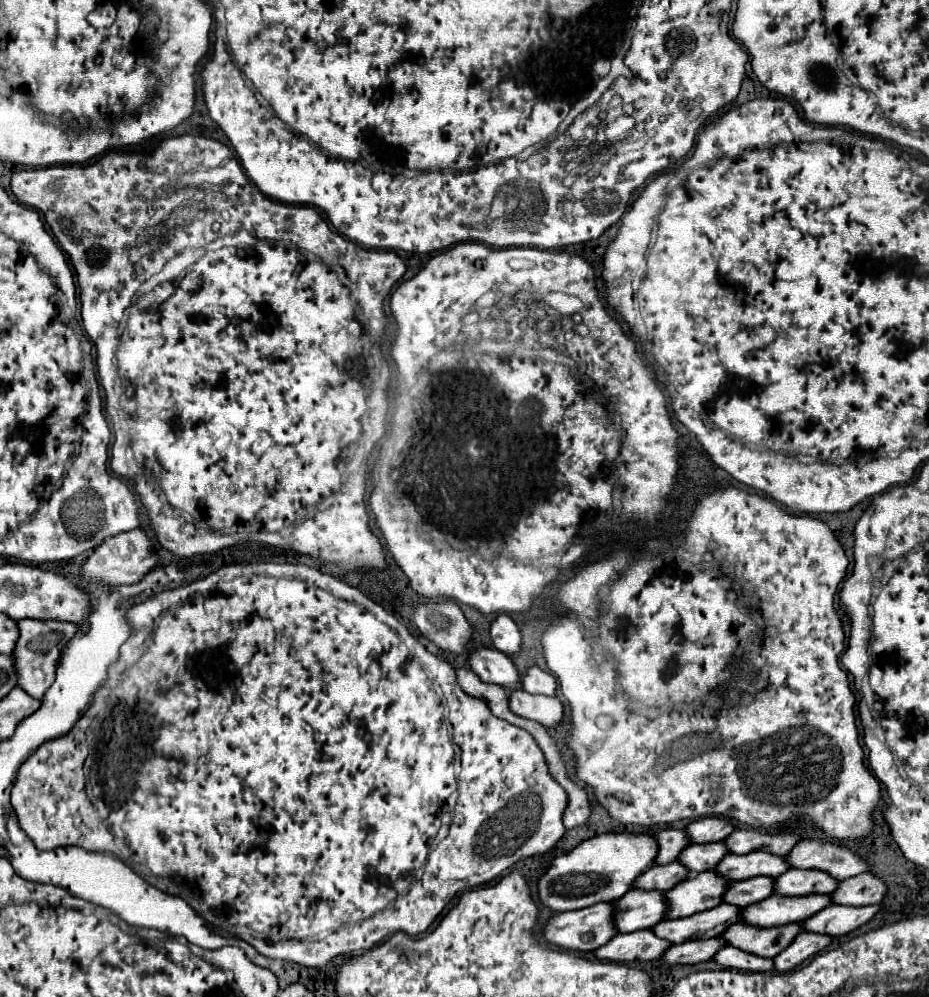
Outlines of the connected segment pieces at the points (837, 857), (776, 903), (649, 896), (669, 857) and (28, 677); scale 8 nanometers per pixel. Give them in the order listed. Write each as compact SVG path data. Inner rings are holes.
M820 839L800 841L788 855L786 861L796 869L822 869L836 879L848 879L870 869L868 861L844 845Z
M770 895L768 899L744 907L742 921L756 927L778 927L786 923L802 923L808 917L816 915L824 907L830 907L834 901L830 895L804 895L804 897L782 897Z
M632 889L616 903L616 929L620 933L632 933L640 929L652 929L666 919L668 901L662 891Z
M678 829L660 831L660 833L656 833L656 839L658 839L658 845L660 845L656 863L660 863L660 865L676 861L678 855L690 845L688 835L684 831L678 831Z
M22 619L18 621L18 627L20 639L16 643L18 647L14 655L16 655L16 669L20 671L20 687L34 699L42 699L42 695L54 683L62 647L80 631L80 627L68 621L38 621L38 619Z

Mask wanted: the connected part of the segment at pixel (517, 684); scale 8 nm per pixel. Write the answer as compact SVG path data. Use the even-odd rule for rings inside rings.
M478 649L470 655L470 667L482 681L500 685L508 691L522 689L522 677L514 661L496 649Z

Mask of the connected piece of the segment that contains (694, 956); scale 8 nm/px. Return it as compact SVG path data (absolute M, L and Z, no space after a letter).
M712 937L712 939L692 939L680 945L672 945L664 953L666 963L700 963L712 959L722 947L726 947L726 939Z

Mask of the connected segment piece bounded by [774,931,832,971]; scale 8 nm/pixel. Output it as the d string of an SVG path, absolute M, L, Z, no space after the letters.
M802 931L780 955L774 957L776 971L792 971L832 943L830 935Z

